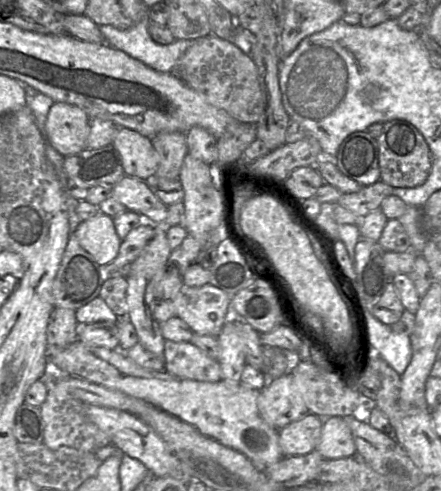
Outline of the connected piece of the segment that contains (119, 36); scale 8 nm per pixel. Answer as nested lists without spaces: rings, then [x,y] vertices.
[[[149,16],[135,26],[118,29],[111,25],[100,25],[104,42],[124,51],[131,57],[161,72],[174,72],[175,66],[194,40],[177,39],[170,44],[155,42],[149,31]]]

